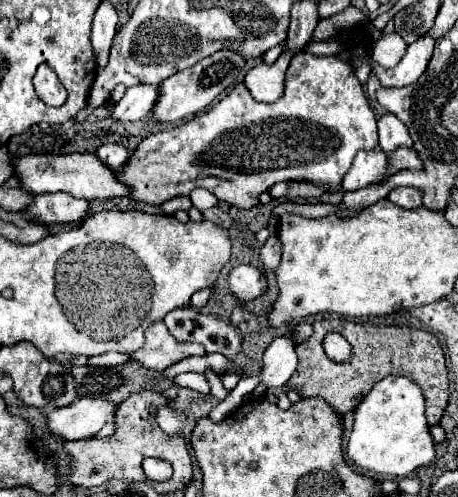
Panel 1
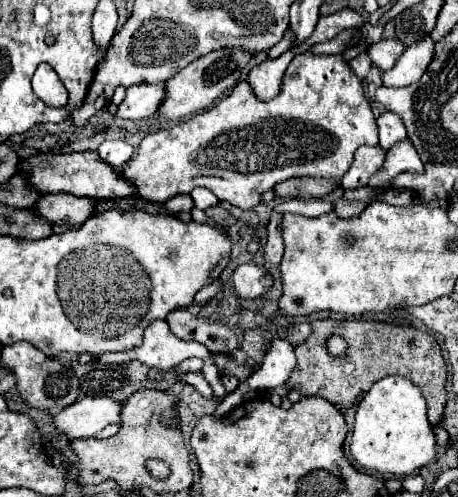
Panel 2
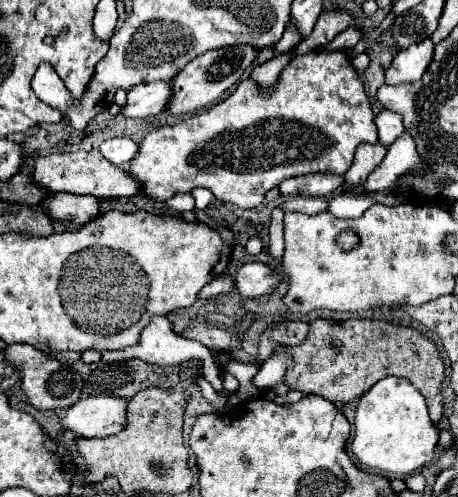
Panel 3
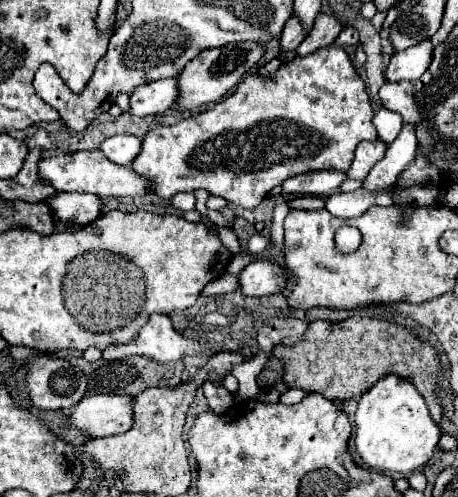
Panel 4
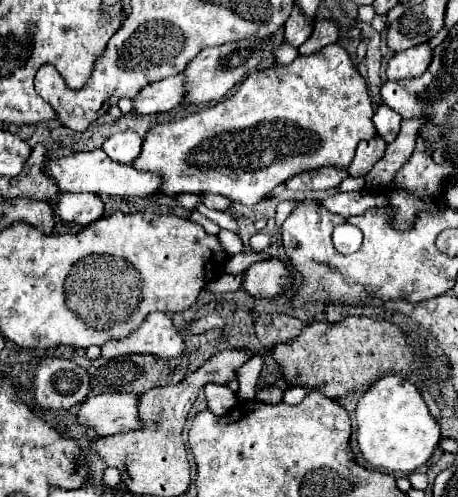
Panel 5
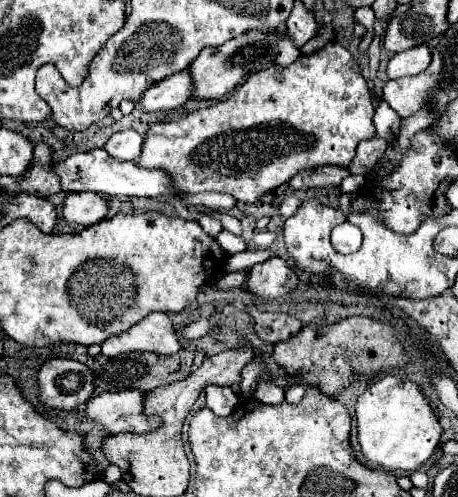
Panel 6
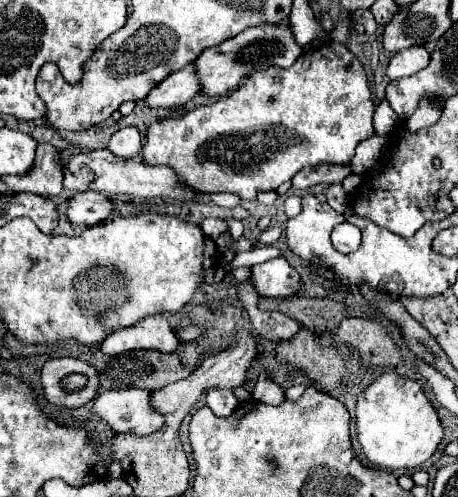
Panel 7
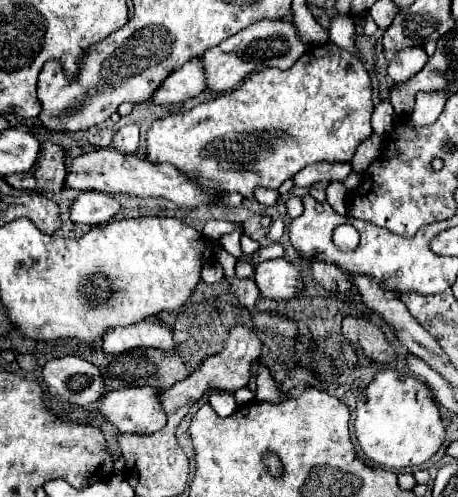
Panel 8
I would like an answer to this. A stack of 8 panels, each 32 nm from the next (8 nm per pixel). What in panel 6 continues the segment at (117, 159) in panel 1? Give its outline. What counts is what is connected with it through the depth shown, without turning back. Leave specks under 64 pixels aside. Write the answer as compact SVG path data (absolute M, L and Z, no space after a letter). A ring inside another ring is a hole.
M132 128L116 132L104 146L104 150L112 152L112 156L118 160L136 160L140 156L140 148L142 148L142 138Z

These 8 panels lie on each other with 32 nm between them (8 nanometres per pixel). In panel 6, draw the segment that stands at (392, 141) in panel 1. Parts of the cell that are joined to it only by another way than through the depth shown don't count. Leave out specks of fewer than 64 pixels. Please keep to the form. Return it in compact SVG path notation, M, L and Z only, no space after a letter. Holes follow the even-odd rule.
M382 100L374 114L374 126L376 126L376 134L380 138L384 138L386 142L392 142L396 138L396 132L400 130L400 116L396 112L392 112L392 108L388 104L384 104L384 100Z

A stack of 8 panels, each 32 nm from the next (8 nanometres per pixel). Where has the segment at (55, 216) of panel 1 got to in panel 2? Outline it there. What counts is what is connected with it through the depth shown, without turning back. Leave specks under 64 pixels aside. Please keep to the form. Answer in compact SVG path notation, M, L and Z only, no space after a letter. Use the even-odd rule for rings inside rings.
M44 194L34 210L50 222L72 222L72 226L82 226L96 212L96 200L72 194Z

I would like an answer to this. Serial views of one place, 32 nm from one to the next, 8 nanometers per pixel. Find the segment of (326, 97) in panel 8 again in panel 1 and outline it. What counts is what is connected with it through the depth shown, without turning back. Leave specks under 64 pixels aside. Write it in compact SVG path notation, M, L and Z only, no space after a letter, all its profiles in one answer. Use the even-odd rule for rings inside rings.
M298 52L286 70L284 94L280 100L272 104L256 102L244 82L240 82L218 102L218 106L212 106L172 130L156 132L144 138L138 144L138 154L134 150L128 164L124 164L116 176L122 184L132 188L132 202L160 206L174 196L188 196L194 188L202 186L218 200L238 208L252 208L256 206L258 196L270 190L276 182L310 180L328 186L330 192L340 190L342 178L352 166L356 152L362 148L372 150L376 146L376 118L352 66L340 56L314 56L310 52Z

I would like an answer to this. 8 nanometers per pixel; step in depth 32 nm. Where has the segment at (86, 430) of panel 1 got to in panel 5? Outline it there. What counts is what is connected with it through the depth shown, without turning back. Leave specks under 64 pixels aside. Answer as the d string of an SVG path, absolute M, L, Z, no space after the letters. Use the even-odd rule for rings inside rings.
M104 392L98 396L88 396L78 410L78 422L92 426L100 436L144 428L138 416L138 400L140 394L130 392Z

